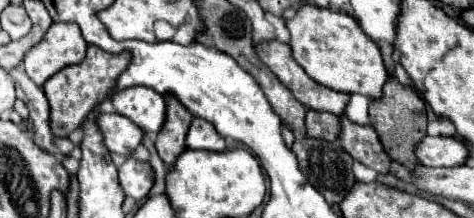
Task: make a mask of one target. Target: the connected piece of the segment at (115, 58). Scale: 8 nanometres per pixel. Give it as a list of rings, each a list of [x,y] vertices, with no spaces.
[[[88,45],[88,53],[82,63],[70,65],[62,71],[58,71],[46,85],[42,85],[46,99],[50,101],[50,117],[52,117],[52,129],[54,135],[68,137],[78,125],[82,125],[84,119],[90,117],[90,113],[106,99],[106,95],[116,87],[118,77],[126,71],[130,65],[132,55],[128,51],[122,53],[106,53],[104,49],[96,45]]]

